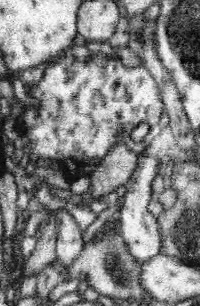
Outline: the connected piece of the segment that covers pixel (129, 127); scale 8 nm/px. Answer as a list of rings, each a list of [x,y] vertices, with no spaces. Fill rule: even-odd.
[[[68,52],[67,56],[61,61],[56,64],[49,65],[44,69],[43,77],[41,81],[39,81],[37,87],[35,87],[35,90],[33,92],[29,92],[29,90],[27,90],[27,94],[36,101],[35,104],[27,106],[22,113],[23,127],[21,128],[21,133],[29,139],[31,146],[31,155],[29,157],[30,161],[33,161],[33,163],[35,163],[37,159],[55,159],[60,161],[63,165],[64,171],[69,169],[69,173],[72,173],[73,179],[80,177],[82,173],[85,176],[91,175],[93,167],[95,167],[95,163],[99,163],[101,159],[107,155],[109,148],[113,147],[113,145],[117,143],[116,135],[119,130],[123,132],[123,141],[128,149],[138,154],[146,150],[153,139],[160,133],[159,123],[161,113],[164,111],[164,104],[161,98],[161,93],[157,88],[157,84],[155,84],[155,80],[153,80],[153,76],[141,65],[133,68],[125,67],[125,65],[122,64],[121,59],[117,56],[109,57],[106,54],[97,52],[96,54],[91,54],[87,61],[81,61],[80,59],[78,60],[75,58],[71,52]],[[143,123],[149,127],[149,133],[143,137],[142,141],[133,141],[133,137],[131,137],[131,135],[133,135],[133,131],[135,131],[139,125],[143,125]]]

